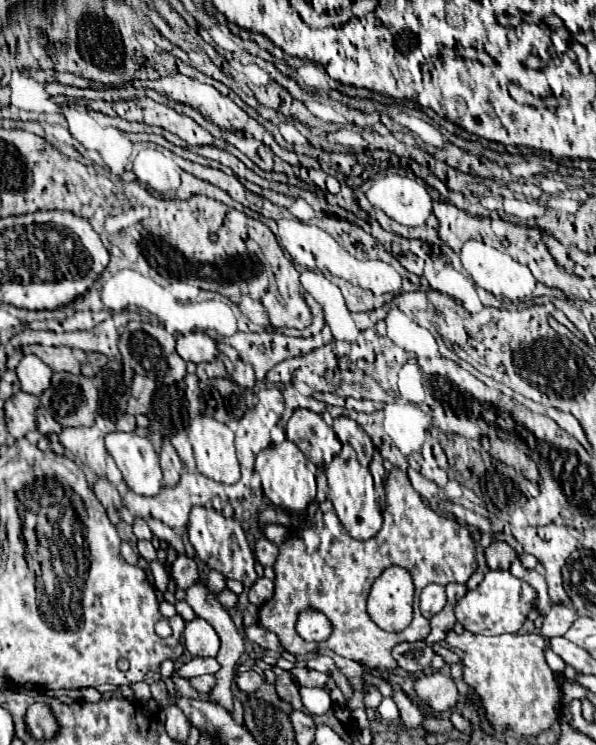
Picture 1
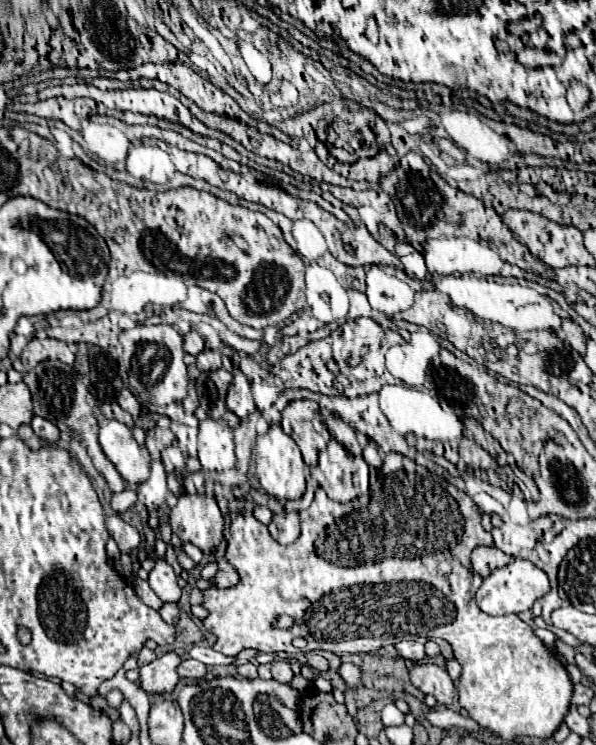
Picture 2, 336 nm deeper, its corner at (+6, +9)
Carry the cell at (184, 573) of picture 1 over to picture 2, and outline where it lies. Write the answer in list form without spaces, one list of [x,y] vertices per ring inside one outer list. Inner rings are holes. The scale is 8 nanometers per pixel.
[[[159,560],[153,566],[147,582],[163,602],[177,602],[177,576],[173,568],[165,564],[165,560]]]

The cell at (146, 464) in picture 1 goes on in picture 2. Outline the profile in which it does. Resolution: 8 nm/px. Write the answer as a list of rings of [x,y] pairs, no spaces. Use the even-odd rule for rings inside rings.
[[[117,420],[103,424],[99,430],[99,444],[127,484],[137,486],[149,478],[149,462],[145,462],[139,444],[125,424]]]

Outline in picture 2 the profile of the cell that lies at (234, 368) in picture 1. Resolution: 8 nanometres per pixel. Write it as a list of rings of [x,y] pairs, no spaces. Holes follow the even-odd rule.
[[[239,368],[233,370],[233,376],[235,376],[235,380],[233,380],[229,394],[227,394],[227,408],[231,412],[235,412],[239,416],[239,420],[247,420],[251,416],[251,412],[255,410],[251,386],[249,386],[249,380],[245,378],[245,374],[241,374]]]

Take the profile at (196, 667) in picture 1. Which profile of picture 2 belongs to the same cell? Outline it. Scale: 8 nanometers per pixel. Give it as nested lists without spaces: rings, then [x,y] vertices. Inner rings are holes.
[[[165,654],[155,658],[151,664],[139,668],[139,688],[143,688],[147,694],[165,694],[171,692],[177,682],[177,666],[181,658],[177,654]]]

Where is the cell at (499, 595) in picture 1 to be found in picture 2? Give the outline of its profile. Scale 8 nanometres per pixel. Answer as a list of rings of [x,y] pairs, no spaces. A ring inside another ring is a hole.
[[[511,560],[507,566],[501,570],[495,570],[489,578],[483,580],[481,588],[477,590],[477,606],[491,616],[501,616],[501,614],[521,614],[525,610],[531,610],[533,602],[545,596],[551,590],[549,578],[545,578],[545,572],[533,566],[533,562],[525,560]]]

